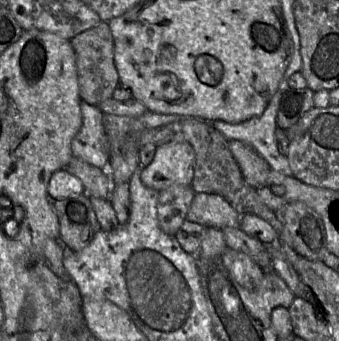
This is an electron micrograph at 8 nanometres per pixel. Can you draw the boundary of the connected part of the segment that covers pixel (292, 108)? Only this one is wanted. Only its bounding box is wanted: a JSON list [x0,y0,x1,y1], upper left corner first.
[276,88,314,130]

